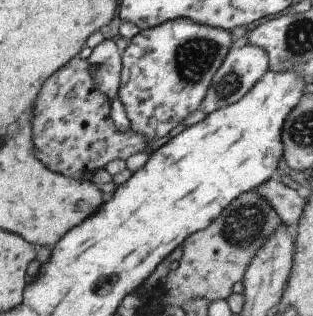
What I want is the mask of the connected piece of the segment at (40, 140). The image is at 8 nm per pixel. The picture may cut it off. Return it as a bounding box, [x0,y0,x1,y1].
[32,57,150,180]

